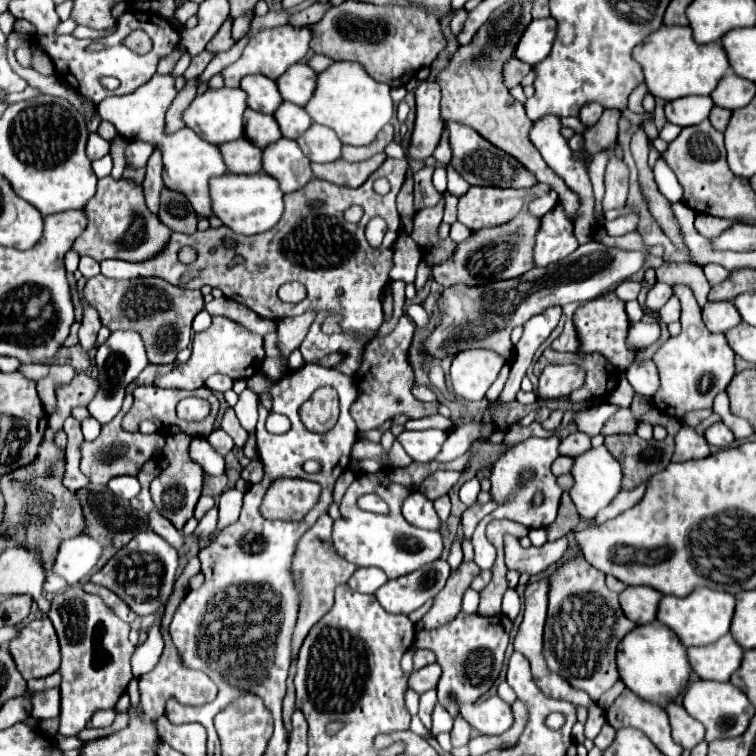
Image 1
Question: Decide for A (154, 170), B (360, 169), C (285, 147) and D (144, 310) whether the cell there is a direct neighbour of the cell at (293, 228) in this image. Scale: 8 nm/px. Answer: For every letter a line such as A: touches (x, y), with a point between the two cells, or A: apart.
A: apart
B: touches (348, 185)
C: touches (299, 189)
D: touches (140, 277)

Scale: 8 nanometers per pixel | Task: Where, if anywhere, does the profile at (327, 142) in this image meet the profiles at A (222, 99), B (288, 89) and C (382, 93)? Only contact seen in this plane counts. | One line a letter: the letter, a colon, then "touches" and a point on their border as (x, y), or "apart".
A: apart
B: apart
C: touches (331, 129)

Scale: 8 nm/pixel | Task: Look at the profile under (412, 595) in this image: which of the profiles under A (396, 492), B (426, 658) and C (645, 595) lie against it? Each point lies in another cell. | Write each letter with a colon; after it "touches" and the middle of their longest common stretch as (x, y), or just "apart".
A: touches (415, 570)
B: apart
C: apart

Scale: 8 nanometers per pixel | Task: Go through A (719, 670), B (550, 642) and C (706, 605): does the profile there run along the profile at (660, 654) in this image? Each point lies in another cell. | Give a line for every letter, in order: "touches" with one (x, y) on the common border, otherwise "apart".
A: touches (688, 659)
B: touches (616, 651)
C: touches (673, 631)

